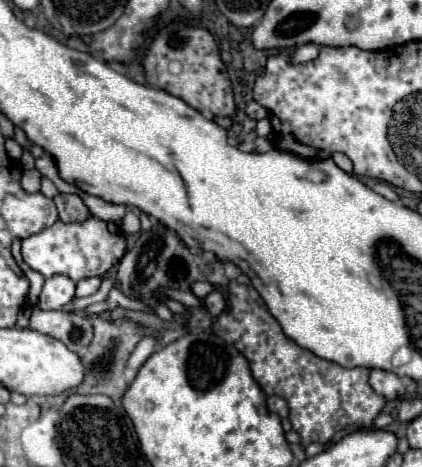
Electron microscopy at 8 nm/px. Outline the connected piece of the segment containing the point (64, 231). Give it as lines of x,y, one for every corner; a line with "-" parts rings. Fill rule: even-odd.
90,217
80,225
66,225
56,221
52,227
30,235
22,241
24,263
44,277
66,275
72,281
82,281
88,277
106,277
112,267
118,265
126,253
126,237
122,233
108,233
106,223
98,217

